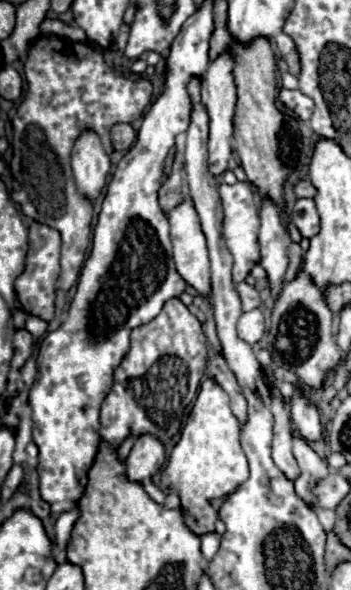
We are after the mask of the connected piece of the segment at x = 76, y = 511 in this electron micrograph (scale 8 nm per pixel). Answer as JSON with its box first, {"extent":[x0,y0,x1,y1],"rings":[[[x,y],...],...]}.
{"extent":[56,506,80,548],"rings":[[[78,506],[58,514],[58,518],[56,518],[56,538],[58,538],[58,546],[60,548],[66,546],[68,538],[70,538],[70,532],[72,532],[72,528],[74,528],[78,518],[80,518],[80,508]]]}

